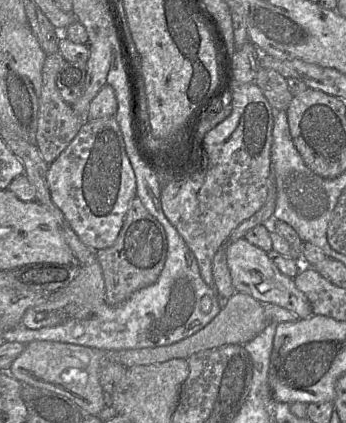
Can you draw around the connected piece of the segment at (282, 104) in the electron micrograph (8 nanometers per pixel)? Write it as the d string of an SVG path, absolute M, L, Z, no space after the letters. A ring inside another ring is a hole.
M261 68L254 83L275 111L286 111L293 99L287 79L273 69Z

